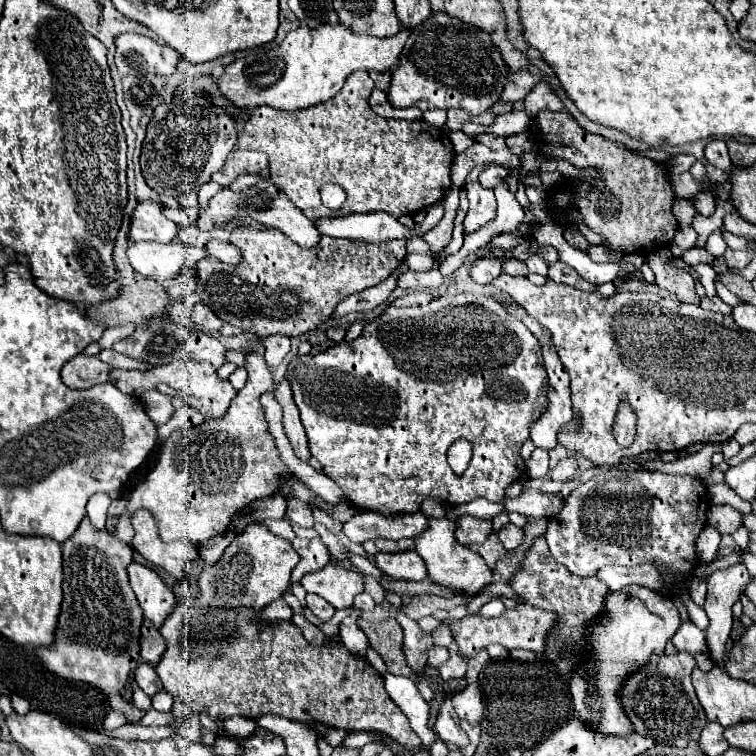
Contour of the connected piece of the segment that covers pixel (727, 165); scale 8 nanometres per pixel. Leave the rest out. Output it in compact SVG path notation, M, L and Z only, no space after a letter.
M709 142L705 148L705 158L709 164L713 164L719 170L729 172L731 170L731 162L729 162L729 154L727 154L727 146L725 142Z

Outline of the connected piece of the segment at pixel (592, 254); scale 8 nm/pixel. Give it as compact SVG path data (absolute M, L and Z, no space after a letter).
M589 244L589 248L585 250L585 254L593 260L593 262L611 262L611 260L617 260L621 258L623 254L615 254L615 252L609 252L605 250L605 246L597 246L597 244Z

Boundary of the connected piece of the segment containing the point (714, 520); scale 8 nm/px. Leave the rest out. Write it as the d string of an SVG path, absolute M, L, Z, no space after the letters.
M709 506L707 524L721 534L733 534L741 526L741 512L731 506Z

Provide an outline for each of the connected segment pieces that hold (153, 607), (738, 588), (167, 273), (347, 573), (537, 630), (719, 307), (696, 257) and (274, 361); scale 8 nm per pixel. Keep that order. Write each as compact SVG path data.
M131 562L127 574L145 618L151 620L157 628L161 628L167 616L175 610L173 592L163 584L163 580L151 568L143 564Z
M741 562L733 564L727 570L719 570L711 574L707 582L707 602L703 608L709 616L709 628L705 630L705 634L707 634L711 658L717 664L725 656L725 642L729 638L733 624L731 606L739 600L739 596L745 592L745 586L749 582L751 582L749 572Z
M135 242L127 250L131 266L145 278L163 282L177 276L183 268L197 264L207 256L205 248L185 246L181 242Z
M327 564L321 570L309 572L301 578L305 592L325 598L335 608L349 608L353 598L363 592L363 576L355 570Z
M515 606L511 610L505 610L497 618L485 618L481 614L473 614L473 616L461 618L461 620L447 620L443 624L447 624L449 630L453 632L453 640L459 646L459 654L463 658L471 660L471 658L475 658L475 654L479 650L487 648L489 644L501 644L507 650L525 648L525 650L533 650L539 654L545 650L545 634L555 620L557 620L557 614L549 614L547 610L533 608L533 606Z
M715 296L715 298L701 298L701 308L703 310L709 310L709 312L719 312L719 314L725 314L725 316L729 316L731 314L731 308L719 298L719 296Z
M689 248L681 254L681 260L685 264L699 264L699 262L705 262L705 264L711 264L711 256L703 250L703 248Z
M269 336L265 338L263 344L265 344L265 362L269 368L277 368L291 348L287 336Z

